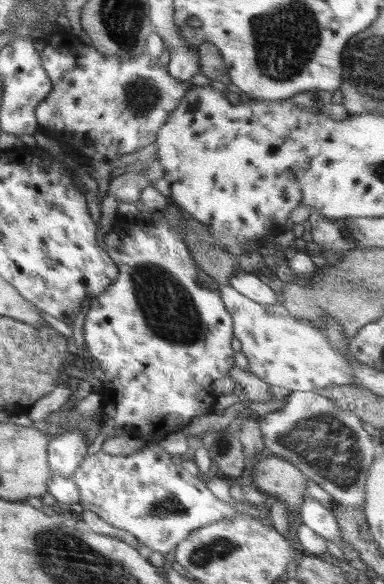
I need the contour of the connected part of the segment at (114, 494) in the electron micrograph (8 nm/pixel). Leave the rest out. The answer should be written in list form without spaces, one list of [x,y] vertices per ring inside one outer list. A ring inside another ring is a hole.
[[[148,442],[142,450],[129,456],[113,456],[103,450],[87,455],[80,467],[72,474],[72,479],[78,485],[78,491],[80,491],[78,503],[84,509],[90,509],[104,521],[116,526],[117,529],[124,529],[128,533],[134,534],[144,548],[152,549],[152,552],[158,551],[165,556],[170,556],[176,545],[188,538],[192,530],[212,524],[212,522],[232,520],[236,516],[244,516],[244,518],[248,516],[252,520],[262,522],[264,526],[272,526],[269,505],[256,506],[256,512],[260,517],[252,517],[250,514],[246,515],[246,512],[238,510],[237,507],[220,501],[217,495],[208,489],[206,479],[190,474],[184,465],[178,466],[171,462],[170,455],[160,446],[159,442]]]

